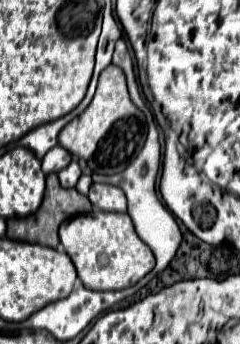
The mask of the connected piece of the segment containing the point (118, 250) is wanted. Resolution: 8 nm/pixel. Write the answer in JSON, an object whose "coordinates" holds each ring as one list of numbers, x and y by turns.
{"coordinates":[[88,213,64,221,58,230,60,243,70,255,84,287,112,291,136,285,154,267,154,253,136,235,128,213]]}

